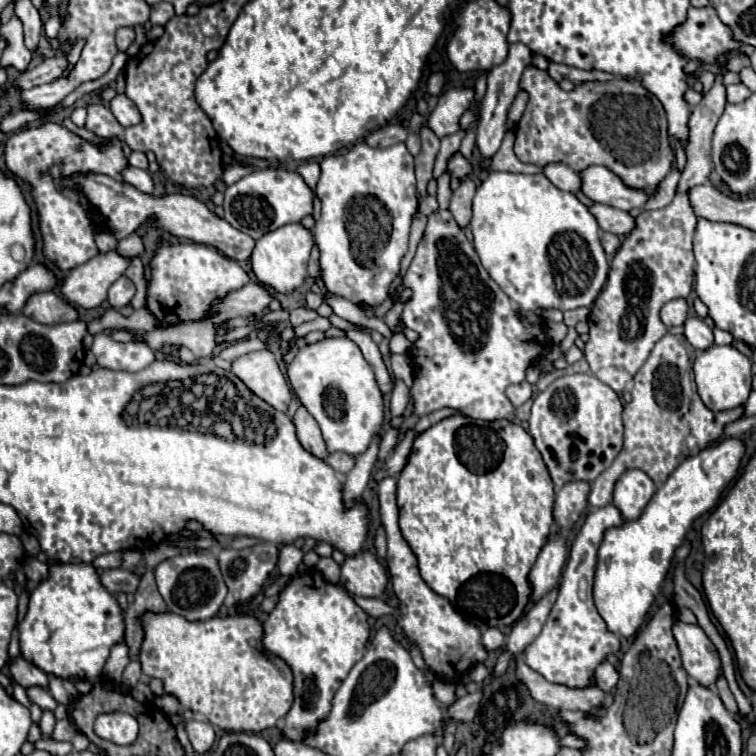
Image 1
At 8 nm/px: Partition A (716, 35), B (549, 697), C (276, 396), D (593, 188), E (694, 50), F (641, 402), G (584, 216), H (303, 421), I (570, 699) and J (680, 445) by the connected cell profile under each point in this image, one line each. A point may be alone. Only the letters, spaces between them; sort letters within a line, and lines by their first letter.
A E
B I
C
D
F J
G
H

